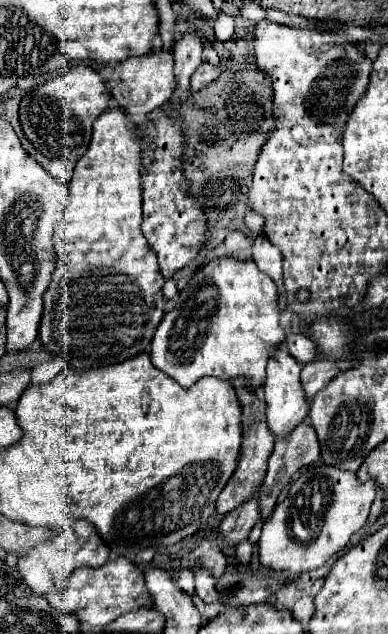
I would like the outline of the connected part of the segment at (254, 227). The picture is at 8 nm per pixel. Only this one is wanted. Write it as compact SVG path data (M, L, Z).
M248 212L244 216L244 222L252 234L262 234L262 216L256 212Z

